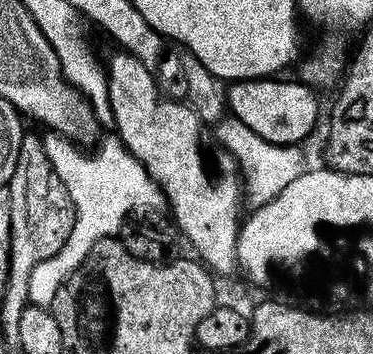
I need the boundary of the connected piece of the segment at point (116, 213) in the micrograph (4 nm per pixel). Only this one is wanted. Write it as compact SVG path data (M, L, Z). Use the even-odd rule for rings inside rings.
M49 132L46 135L43 141L47 160L51 160L53 171L67 188L77 212L77 219L73 221L73 235L67 244L63 244L54 258L48 258L37 265L36 280L29 283L30 303L49 308L53 305L54 288L60 286L85 259L85 251L93 245L94 236L116 235L125 217L136 206L153 206L157 201L162 201L163 195L157 183L145 171L143 163L137 161L137 157L130 154L120 141L112 140L106 146L98 145L97 154L89 154L93 152L86 152L78 143L70 142L59 134Z

